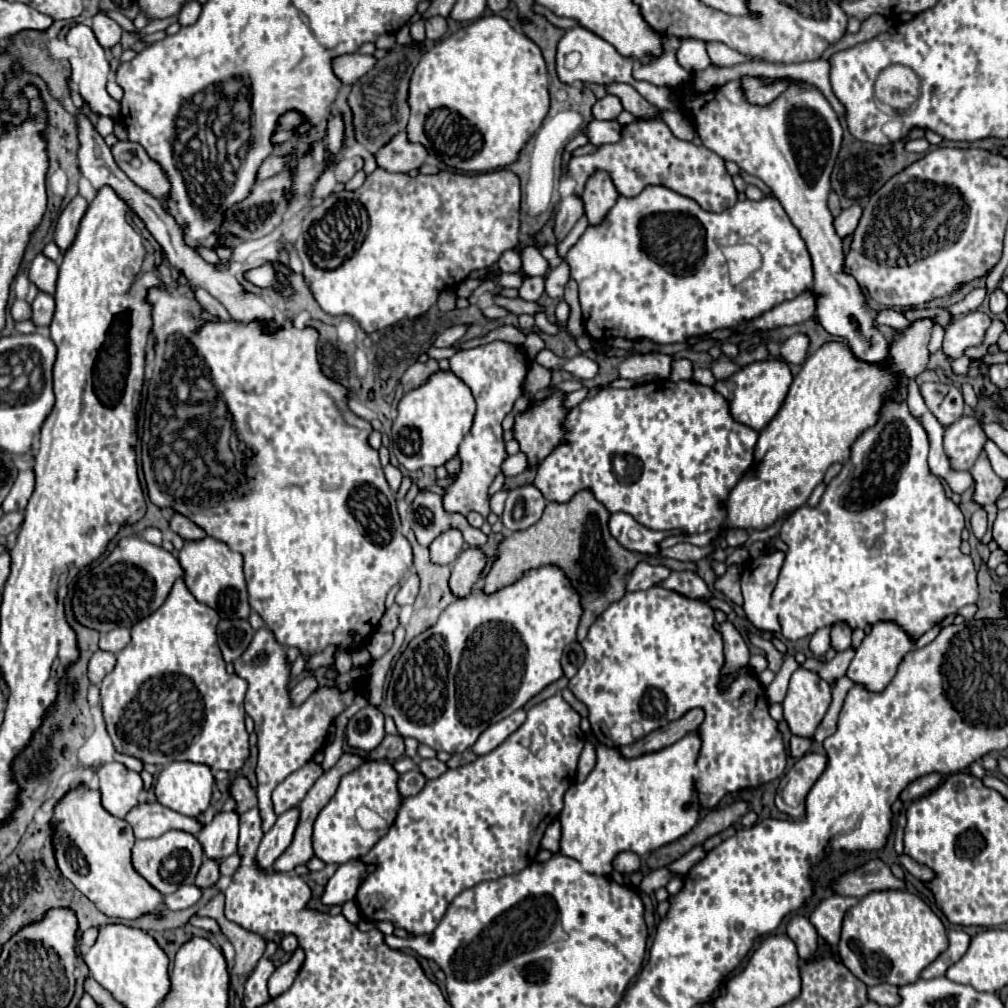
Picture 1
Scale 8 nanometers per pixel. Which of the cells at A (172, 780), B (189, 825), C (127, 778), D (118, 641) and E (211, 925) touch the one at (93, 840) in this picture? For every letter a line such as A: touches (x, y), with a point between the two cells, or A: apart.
A: apart
B: touches (131, 828)
C: touches (106, 809)
D: apart
E: apart

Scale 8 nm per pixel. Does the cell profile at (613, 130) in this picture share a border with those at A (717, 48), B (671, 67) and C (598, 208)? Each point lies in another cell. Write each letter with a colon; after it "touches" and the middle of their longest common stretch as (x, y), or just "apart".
A: apart
B: apart
C: apart

